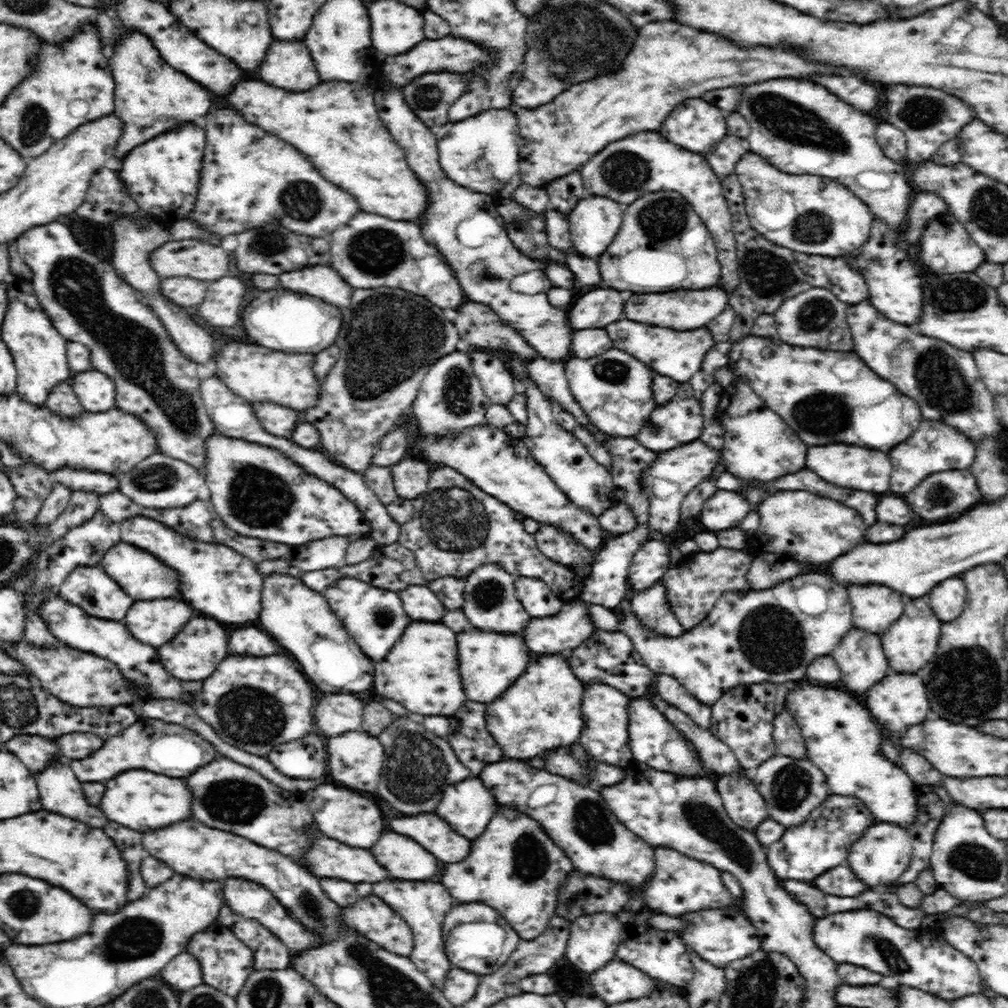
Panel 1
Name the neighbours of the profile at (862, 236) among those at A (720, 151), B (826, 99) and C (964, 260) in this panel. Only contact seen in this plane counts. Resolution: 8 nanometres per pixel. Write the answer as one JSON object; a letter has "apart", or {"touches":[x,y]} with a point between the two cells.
{"A":{"touches":[737,160]},"B":{"touches":[812,174]},"C":"apart"}

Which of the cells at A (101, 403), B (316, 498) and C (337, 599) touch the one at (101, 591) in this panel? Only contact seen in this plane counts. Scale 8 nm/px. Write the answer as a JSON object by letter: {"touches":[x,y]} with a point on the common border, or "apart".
{"A":"apart","B":"apart","C":"apart"}

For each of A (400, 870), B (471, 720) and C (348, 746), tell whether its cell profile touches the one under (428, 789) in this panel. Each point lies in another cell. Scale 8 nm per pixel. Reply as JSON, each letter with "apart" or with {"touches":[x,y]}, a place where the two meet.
{"A":"apart","B":{"touches":[457,757]},"C":{"touches":[383,762]}}

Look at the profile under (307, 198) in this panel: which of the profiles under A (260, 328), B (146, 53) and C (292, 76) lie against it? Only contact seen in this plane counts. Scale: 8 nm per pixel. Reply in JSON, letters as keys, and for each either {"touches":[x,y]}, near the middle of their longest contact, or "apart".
{"A":"apart","B":{"touches":[208,112]},"C":"apart"}

